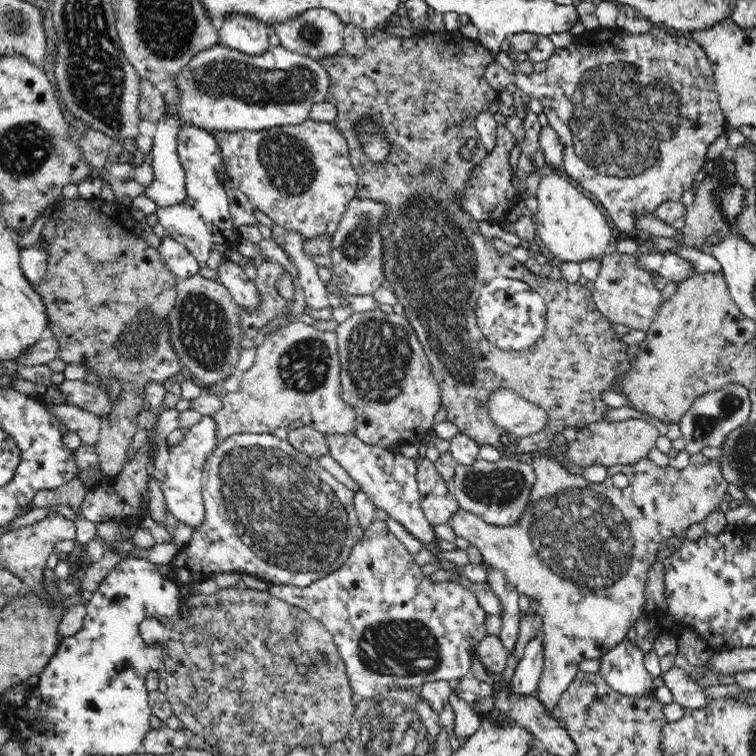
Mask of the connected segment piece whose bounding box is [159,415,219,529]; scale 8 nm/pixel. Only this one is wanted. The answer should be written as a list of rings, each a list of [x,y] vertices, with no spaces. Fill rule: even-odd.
[[[203,416],[201,421],[186,432],[185,439],[169,450],[168,462],[159,469],[160,486],[168,510],[179,522],[189,524],[194,529],[204,522],[206,516],[201,482],[204,478],[205,458],[219,445],[216,439],[216,421],[211,416]]]

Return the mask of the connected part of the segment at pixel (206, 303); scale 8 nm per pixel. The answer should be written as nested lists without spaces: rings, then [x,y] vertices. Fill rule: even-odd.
[[[196,274],[189,278],[178,280],[177,301],[169,312],[170,344],[176,351],[184,366],[184,376],[196,379],[205,386],[222,384],[228,376],[236,371],[236,365],[242,352],[242,329],[240,329],[240,306],[233,300],[230,292],[218,281],[207,280]]]

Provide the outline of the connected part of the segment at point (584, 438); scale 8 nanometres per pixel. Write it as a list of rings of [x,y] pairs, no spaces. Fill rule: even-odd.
[[[626,419],[619,422],[612,422],[602,420],[600,422],[596,421],[589,424],[584,428],[584,430],[576,431],[576,438],[573,441],[568,442],[568,449],[564,452],[566,460],[576,464],[576,466],[592,466],[594,464],[599,464],[600,466],[605,466],[610,470],[611,466],[616,465],[630,465],[638,462],[640,459],[646,459],[648,452],[652,448],[656,447],[656,440],[658,440],[659,432],[653,423],[649,423],[644,419]]]

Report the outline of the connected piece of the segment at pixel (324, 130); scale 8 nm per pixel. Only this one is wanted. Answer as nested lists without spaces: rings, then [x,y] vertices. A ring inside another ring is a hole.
[[[305,120],[302,124],[277,126],[270,130],[210,130],[218,142],[226,175],[252,203],[274,223],[289,232],[298,232],[302,240],[327,236],[332,239],[338,224],[357,194],[357,173],[350,161],[350,148],[332,122]]]

